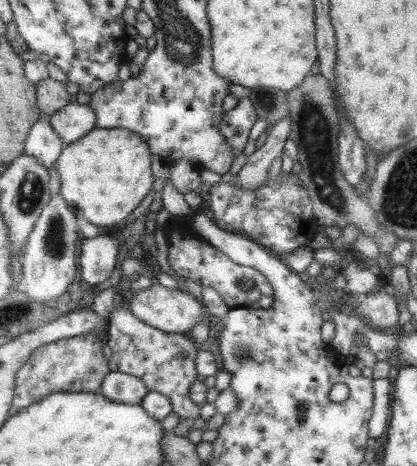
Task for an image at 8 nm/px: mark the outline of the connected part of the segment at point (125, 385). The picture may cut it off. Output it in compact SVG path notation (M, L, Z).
M112 372L106 377L102 393L111 401L126 405L142 405L149 389L133 374Z

